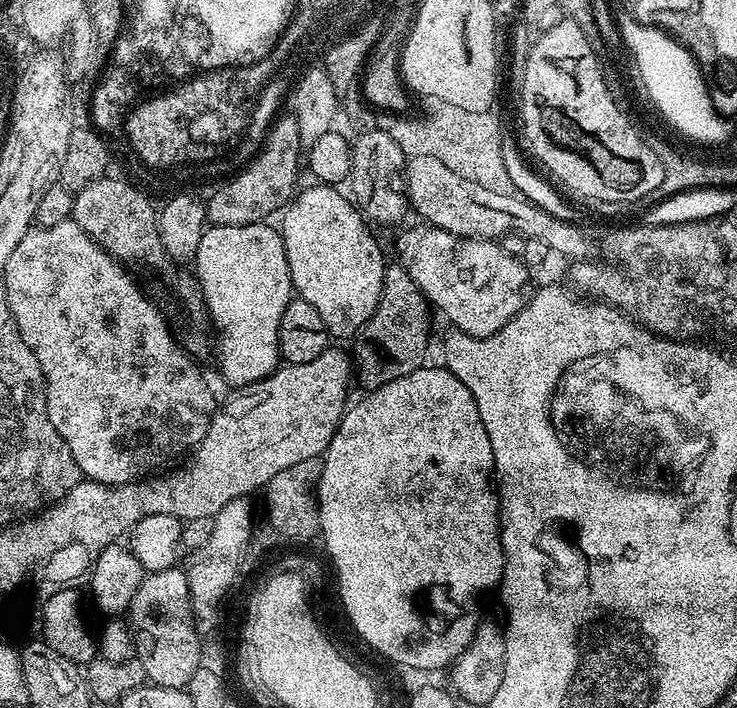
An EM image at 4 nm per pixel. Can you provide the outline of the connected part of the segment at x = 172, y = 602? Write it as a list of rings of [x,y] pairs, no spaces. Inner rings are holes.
[[[183,567],[149,572],[138,586],[126,613],[136,643],[136,659],[142,662],[145,677],[153,685],[187,689],[190,678],[200,668],[201,644],[192,617],[188,574]]]

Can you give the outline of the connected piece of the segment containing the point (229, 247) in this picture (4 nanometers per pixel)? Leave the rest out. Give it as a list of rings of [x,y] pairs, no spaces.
[[[261,222],[246,226],[213,224],[205,227],[194,259],[194,275],[204,296],[207,319],[214,329],[216,364],[220,367],[221,378],[226,383],[233,384],[236,390],[244,390],[263,382],[281,363],[278,326],[282,322],[282,314],[286,314],[286,306],[294,299],[294,289],[284,249],[284,237],[270,225],[271,223]]]

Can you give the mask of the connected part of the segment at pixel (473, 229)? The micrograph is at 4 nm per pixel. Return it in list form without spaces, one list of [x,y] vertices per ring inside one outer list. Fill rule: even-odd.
[[[418,157],[409,161],[406,167],[406,191],[411,211],[417,212],[421,221],[450,234],[495,241],[498,236],[496,228],[509,228],[512,232],[519,228],[532,228],[526,232],[527,238],[539,238],[546,242],[549,253],[569,256],[572,262],[585,259],[592,248],[583,227],[552,217],[521,195],[511,196],[511,191],[478,186],[478,182],[470,182],[470,178],[454,174],[454,170],[447,168],[438,158]]]

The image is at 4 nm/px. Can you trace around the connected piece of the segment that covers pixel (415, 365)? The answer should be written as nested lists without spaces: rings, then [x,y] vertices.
[[[398,262],[389,263],[385,267],[383,290],[380,295],[380,302],[375,308],[374,314],[368,319],[367,323],[360,329],[355,337],[354,350],[352,349],[352,360],[357,383],[365,387],[365,391],[372,391],[380,388],[386,382],[405,377],[406,374],[425,365],[426,354],[428,352],[428,338],[430,336],[430,304],[425,295],[414,280],[406,274],[403,267]]]

